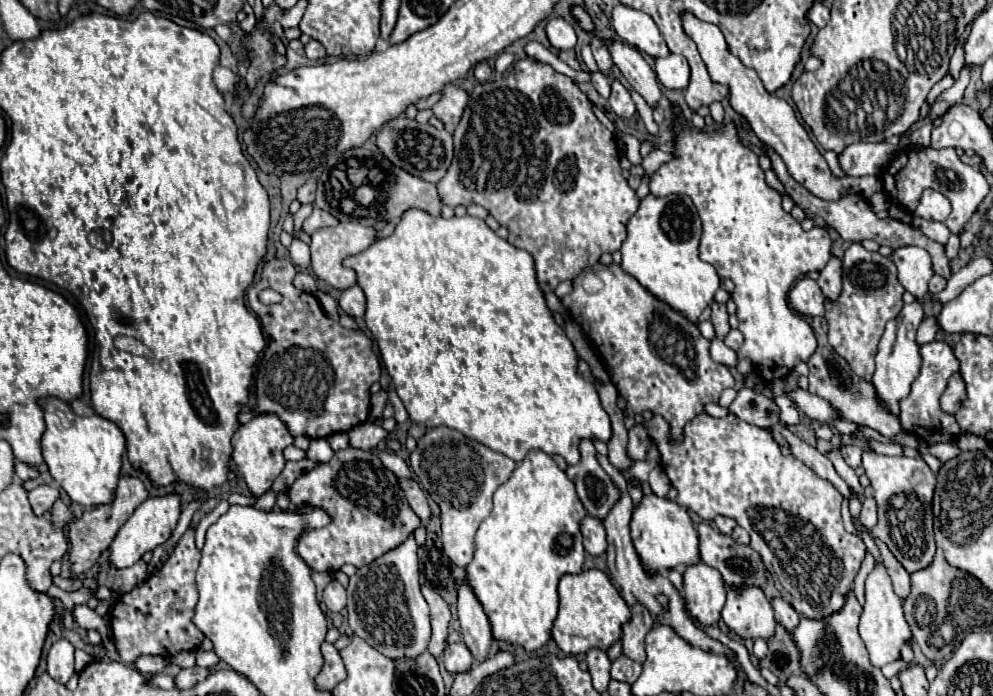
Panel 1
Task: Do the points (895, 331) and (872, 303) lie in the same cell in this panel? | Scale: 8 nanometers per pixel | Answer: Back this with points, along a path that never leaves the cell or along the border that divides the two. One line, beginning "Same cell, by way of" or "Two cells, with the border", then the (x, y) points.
Two cells, with the border (872, 382), (878, 343), (884, 334), (886, 323), (895, 319), (905, 304)

